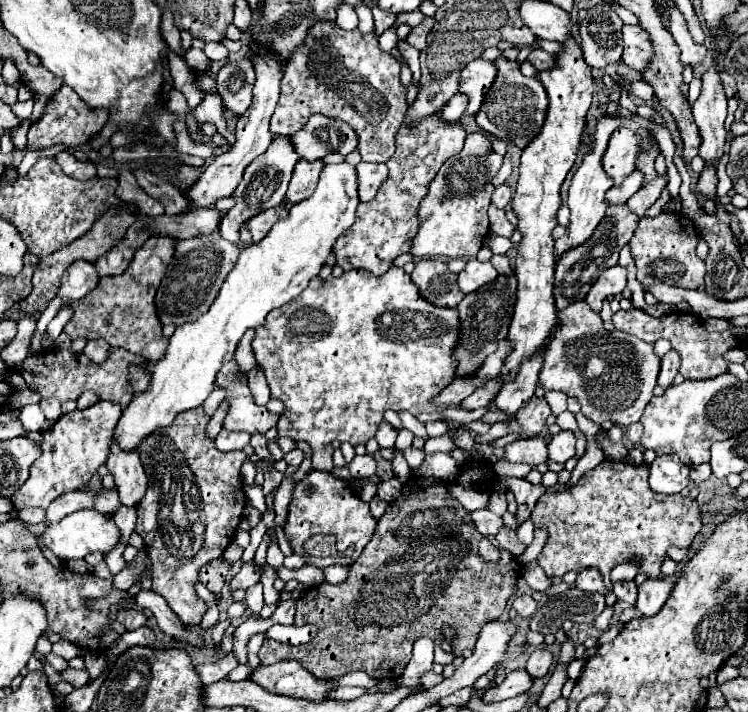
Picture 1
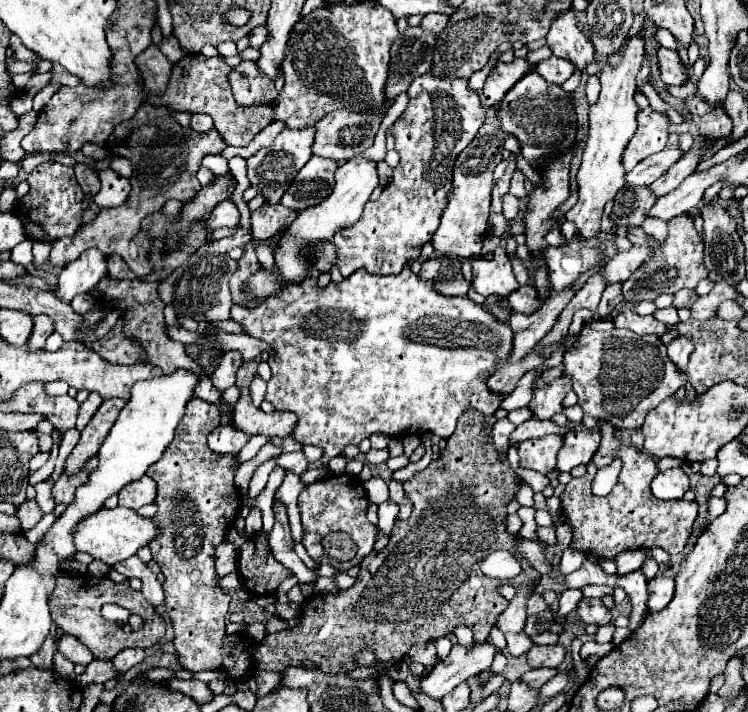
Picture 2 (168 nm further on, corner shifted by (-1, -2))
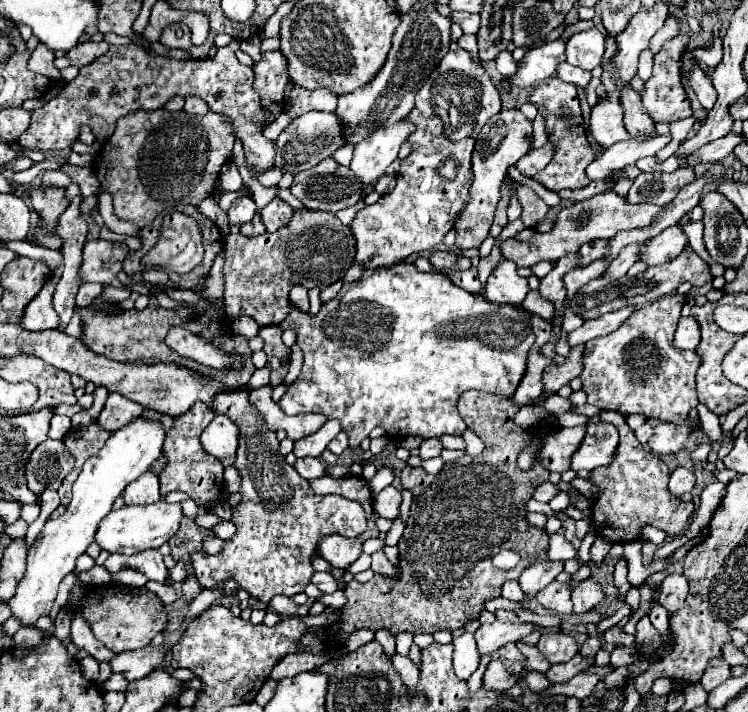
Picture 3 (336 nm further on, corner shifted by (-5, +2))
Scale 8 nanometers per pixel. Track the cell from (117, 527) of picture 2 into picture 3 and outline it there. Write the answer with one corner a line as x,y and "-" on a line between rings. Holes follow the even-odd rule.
159,501
153,505
131,505
131,507
123,505
121,509
113,509
109,515
103,517
95,533
95,541
99,543
101,549
109,553
123,553
123,555
141,553
145,549
157,549
177,533
181,517
183,511
179,503

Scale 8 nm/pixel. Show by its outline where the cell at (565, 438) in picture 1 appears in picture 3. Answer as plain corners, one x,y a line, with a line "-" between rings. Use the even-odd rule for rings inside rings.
590,422
586,427
585,439
581,441
577,453
573,453
571,469
593,471
595,467
609,465
617,443
619,443
619,433
611,423

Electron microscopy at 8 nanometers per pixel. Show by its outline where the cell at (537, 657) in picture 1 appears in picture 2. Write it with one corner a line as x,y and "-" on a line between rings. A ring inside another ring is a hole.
561,643
555,645
533,645
527,653
527,665
531,669
539,667
559,667
565,659
565,647

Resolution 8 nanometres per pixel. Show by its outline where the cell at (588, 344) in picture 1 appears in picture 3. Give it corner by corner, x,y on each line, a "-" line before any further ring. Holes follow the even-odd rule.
665,295
659,301
653,301
637,309
617,331
585,343
581,381
583,381
583,391
587,393
591,405
599,409
617,411
625,417
639,413
657,423
685,421
689,409
697,405
695,373
699,367
699,357
695,351
679,351
673,347
673,333
681,317
681,307
683,307
681,295

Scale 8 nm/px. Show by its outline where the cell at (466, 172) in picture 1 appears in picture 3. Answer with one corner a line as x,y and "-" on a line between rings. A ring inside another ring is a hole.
519,109
501,111
495,117
491,117
481,131
477,133
477,145
471,157
471,169
473,169
473,185
471,185
471,197
465,205
465,209
457,215
457,221
453,223
453,229
457,231
457,249
469,249
469,247
481,247
485,237
489,235
495,207
499,201
499,187
507,175
507,167
515,165
531,145
533,127
531,123
519,113

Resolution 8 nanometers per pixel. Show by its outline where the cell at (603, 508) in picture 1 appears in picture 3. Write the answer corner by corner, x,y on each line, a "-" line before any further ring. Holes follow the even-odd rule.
601,411
599,417
601,421
611,421
617,427
619,445
613,461
601,469
593,469
589,475
589,481
599,489
591,505
591,527
595,535
621,545
641,539
641,531
647,525
665,531
669,537
681,535
695,513
695,505
685,503
667,491
667,465
655,453
645,451
621,413

